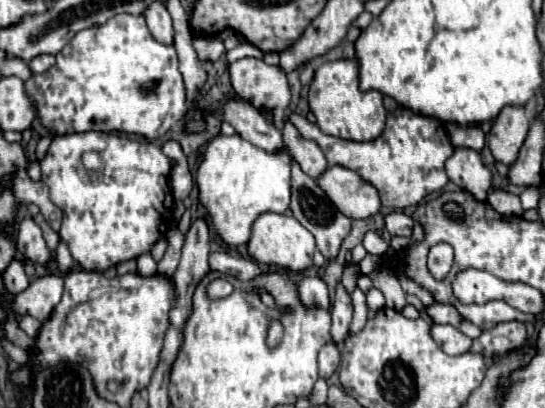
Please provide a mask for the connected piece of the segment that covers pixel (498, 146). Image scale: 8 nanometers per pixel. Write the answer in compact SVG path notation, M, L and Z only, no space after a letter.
M505 106L499 112L489 134L491 136L489 148L493 158L507 166L515 164L527 132L529 132L529 116L525 106Z

